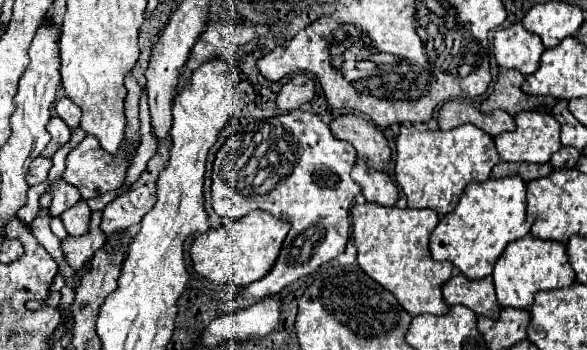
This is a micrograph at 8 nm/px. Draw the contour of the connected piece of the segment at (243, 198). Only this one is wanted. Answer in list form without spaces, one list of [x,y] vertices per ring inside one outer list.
[[[290,112],[268,120],[250,122],[244,130],[230,136],[216,154],[212,172],[212,206],[221,217],[240,219],[253,210],[268,210],[274,216],[290,216],[292,230],[282,246],[282,254],[268,276],[244,288],[244,298],[264,298],[278,294],[288,284],[298,278],[312,274],[316,268],[334,260],[346,250],[350,240],[350,208],[354,204],[360,186],[350,178],[350,170],[356,162],[356,150],[344,142],[336,140],[320,120],[318,114],[312,118],[302,118],[304,112]]]

